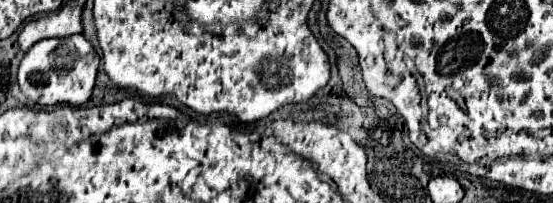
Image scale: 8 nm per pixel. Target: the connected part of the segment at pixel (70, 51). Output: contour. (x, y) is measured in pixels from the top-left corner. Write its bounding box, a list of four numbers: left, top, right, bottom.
[18,35,100,105]

